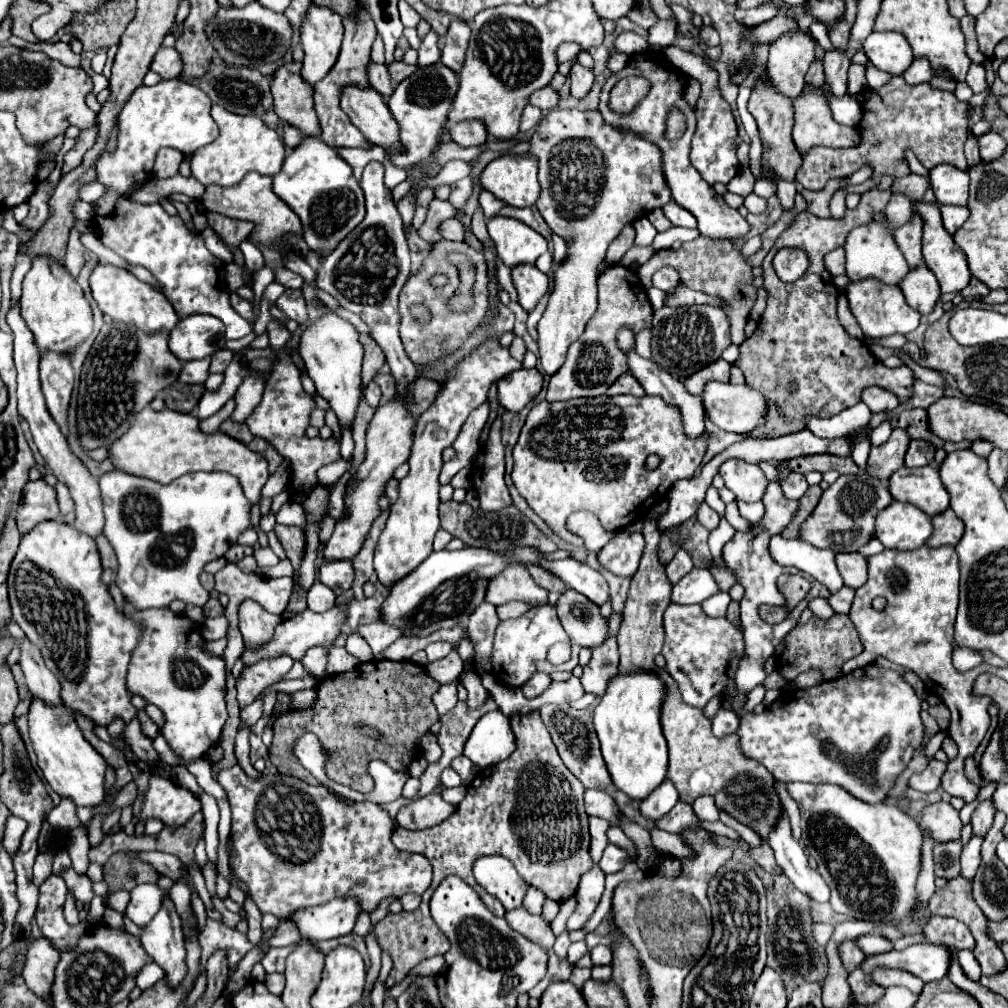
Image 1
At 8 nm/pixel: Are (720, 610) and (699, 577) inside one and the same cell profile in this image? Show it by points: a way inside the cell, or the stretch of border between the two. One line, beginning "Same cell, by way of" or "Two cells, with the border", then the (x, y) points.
Two cells, with the border (702, 605), (704, 600), (721, 591)

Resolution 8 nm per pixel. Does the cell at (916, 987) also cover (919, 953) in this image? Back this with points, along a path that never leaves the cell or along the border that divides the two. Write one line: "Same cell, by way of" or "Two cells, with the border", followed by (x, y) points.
Two cells, with the border (871, 975), (872, 972), (875, 972), (878, 968), (898, 969), (901, 971), (909, 972), (910, 974), (913, 974), (914, 976), (921, 978), (925, 983)

